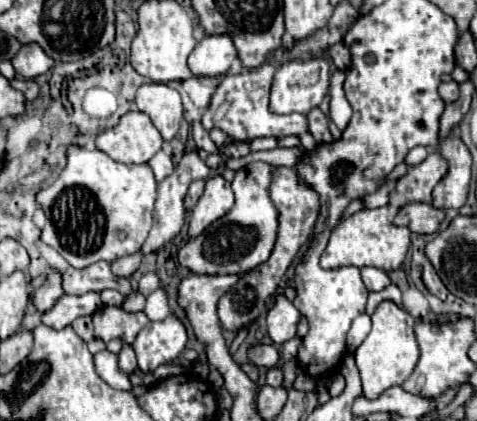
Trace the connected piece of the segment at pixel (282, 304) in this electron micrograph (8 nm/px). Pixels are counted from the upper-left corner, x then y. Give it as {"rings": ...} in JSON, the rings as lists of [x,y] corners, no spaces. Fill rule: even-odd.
{"rings":[[[279,295],[275,299],[273,309],[267,313],[269,337],[273,339],[275,345],[281,345],[281,343],[285,343],[297,335],[299,317],[301,317],[301,313],[285,295]]]}

